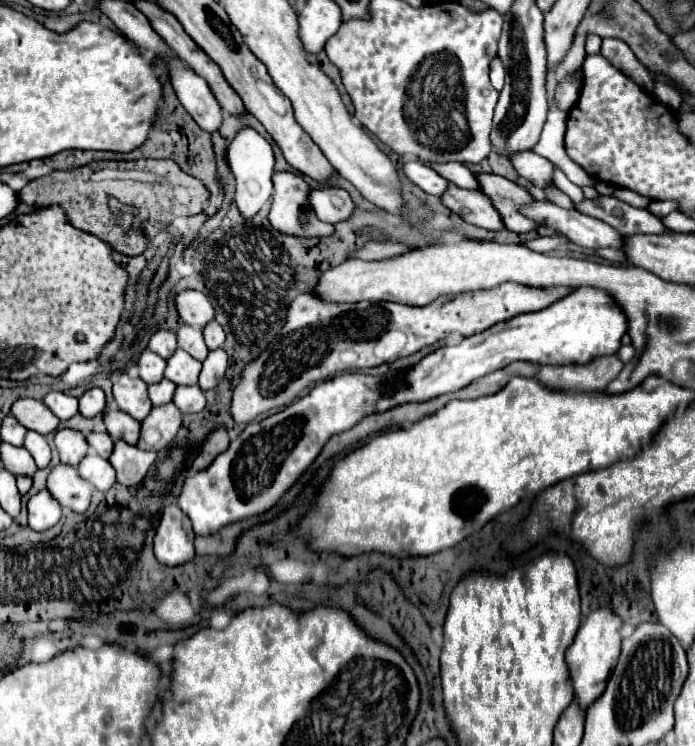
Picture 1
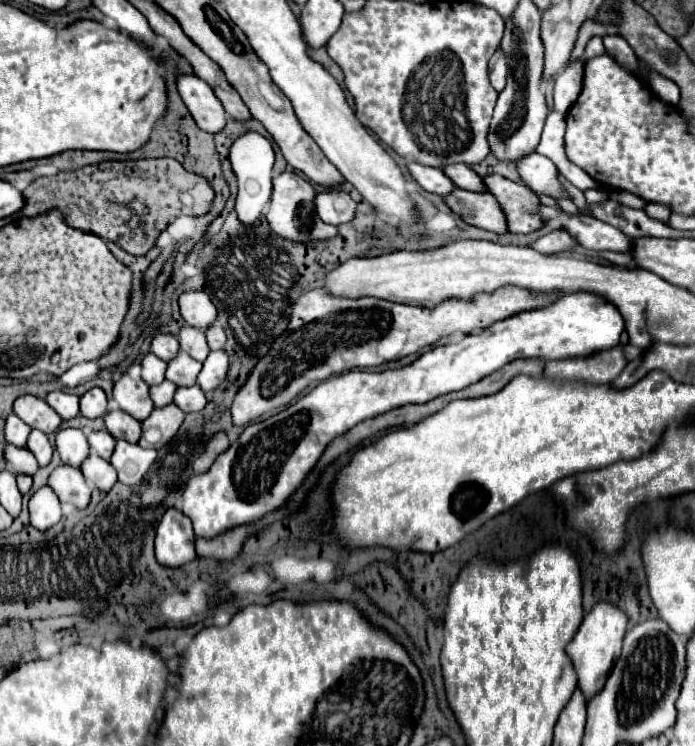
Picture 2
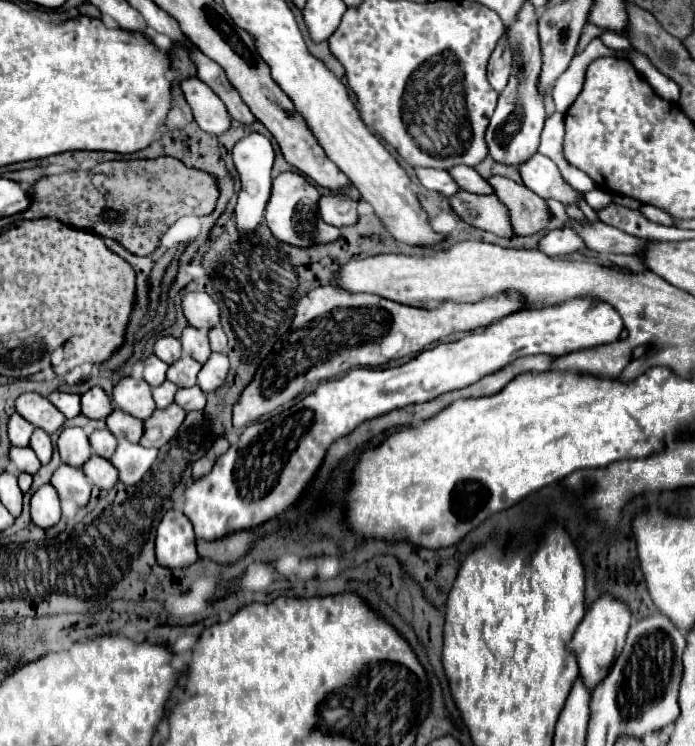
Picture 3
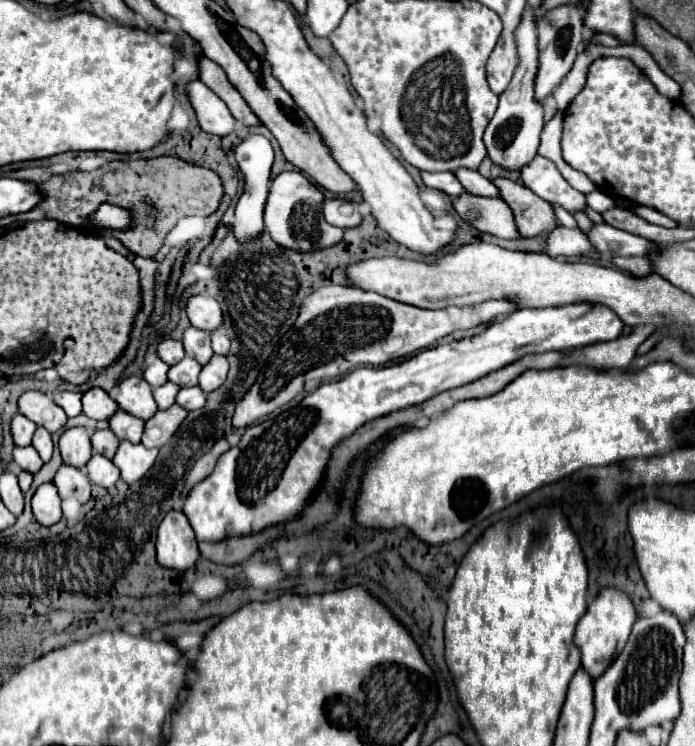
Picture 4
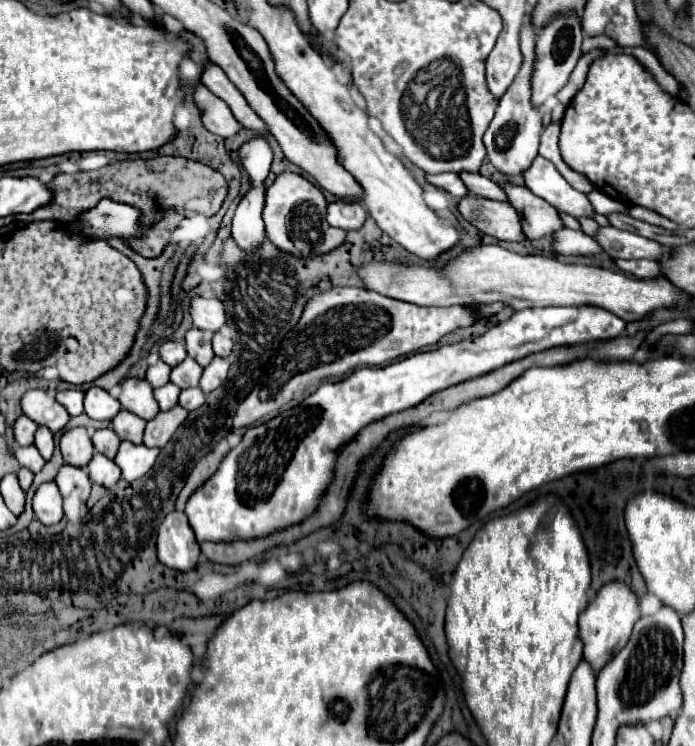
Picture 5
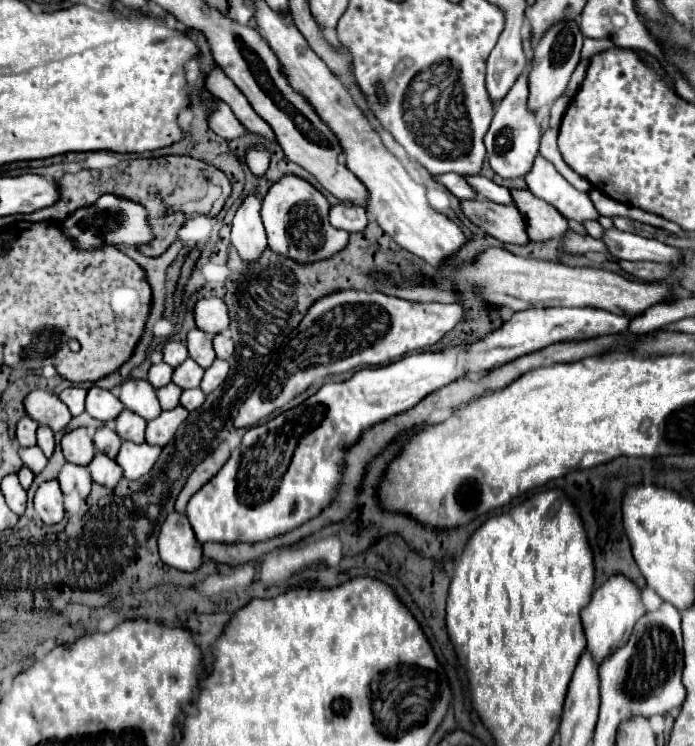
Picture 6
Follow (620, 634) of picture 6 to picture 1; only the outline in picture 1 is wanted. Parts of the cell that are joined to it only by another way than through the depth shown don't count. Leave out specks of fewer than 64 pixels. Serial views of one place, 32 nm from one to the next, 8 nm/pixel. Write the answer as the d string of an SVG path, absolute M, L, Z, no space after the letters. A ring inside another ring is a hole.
M598 608L586 616L584 624L578 628L576 640L568 648L568 666L574 680L574 694L578 696L582 708L588 708L606 688L608 676L620 656L622 626L624 622L616 612L612 612L610 608Z

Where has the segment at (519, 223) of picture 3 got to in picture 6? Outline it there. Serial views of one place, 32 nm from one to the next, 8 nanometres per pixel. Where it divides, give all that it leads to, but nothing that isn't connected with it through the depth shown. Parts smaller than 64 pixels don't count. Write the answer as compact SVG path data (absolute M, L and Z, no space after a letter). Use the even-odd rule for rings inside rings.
M512 190L512 196L514 206L526 218L526 230L530 240L546 242L552 238L562 238L570 230L566 216L562 216L554 206L532 196L528 190Z

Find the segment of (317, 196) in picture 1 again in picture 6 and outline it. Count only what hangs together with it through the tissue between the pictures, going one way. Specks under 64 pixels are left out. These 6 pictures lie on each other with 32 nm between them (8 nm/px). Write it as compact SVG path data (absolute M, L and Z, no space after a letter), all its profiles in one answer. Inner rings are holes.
M338 204L330 208L330 224L346 232L362 232L368 226L368 214L360 206Z

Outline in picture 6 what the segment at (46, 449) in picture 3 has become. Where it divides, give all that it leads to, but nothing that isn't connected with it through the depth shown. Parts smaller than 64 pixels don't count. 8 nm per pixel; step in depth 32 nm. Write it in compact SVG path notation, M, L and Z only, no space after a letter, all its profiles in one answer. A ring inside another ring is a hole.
M40 426L36 436L38 436L38 446L40 446L40 448L42 448L42 452L50 458L50 456L52 456L52 452L54 452L54 432L52 432L50 428Z

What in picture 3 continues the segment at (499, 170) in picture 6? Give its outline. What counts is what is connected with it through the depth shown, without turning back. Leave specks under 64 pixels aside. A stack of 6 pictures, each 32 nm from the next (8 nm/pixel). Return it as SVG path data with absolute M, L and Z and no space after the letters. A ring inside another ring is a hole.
M524 2L518 14L518 20L516 24L512 24L508 34L510 34L510 44L512 44L516 62L512 68L508 86L502 90L496 112L486 130L486 144L488 144L490 156L496 162L508 164L508 166L520 166L524 164L524 160L530 160L536 154L540 144L540 132L544 128L544 118L546 118L544 102L536 88L542 60L540 60L540 42L538 42L538 14L532 4Z

